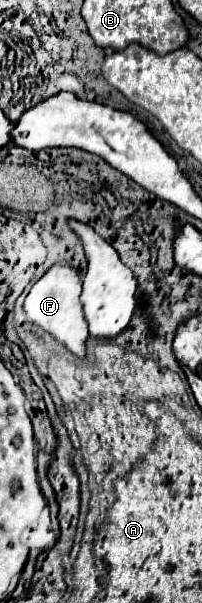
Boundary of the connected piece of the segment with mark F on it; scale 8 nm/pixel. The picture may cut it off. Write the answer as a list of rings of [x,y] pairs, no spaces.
[[[58,262],[32,286],[30,294],[24,300],[24,312],[32,324],[48,332],[68,352],[72,352],[78,358],[84,358],[90,332],[88,332],[88,322],[84,318],[80,294],[82,294],[80,274],[66,262]]]

